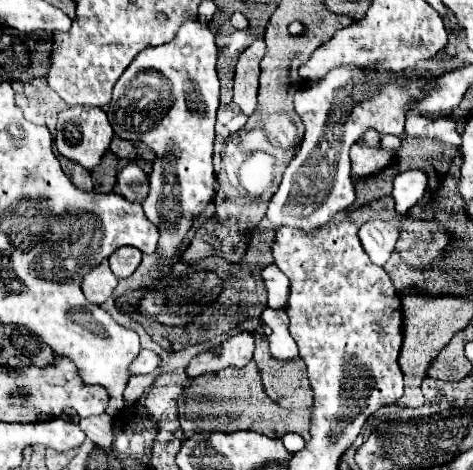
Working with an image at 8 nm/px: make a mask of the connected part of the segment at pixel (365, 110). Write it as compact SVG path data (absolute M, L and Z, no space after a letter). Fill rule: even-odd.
M450 49L436 55L434 59L422 61L414 69L404 71L412 81L408 87L400 87L396 77L400 73L380 73L380 71L360 71L358 67L336 67L324 79L306 83L294 95L294 109L300 115L306 133L300 143L298 155L288 165L284 179L270 199L266 219L274 227L292 225L304 231L316 231L328 225L340 211L346 211L354 203L354 185L350 179L350 157L348 151L352 143L370 127L378 133L392 133L402 137L406 107L416 95L422 95L422 87L456 67L450 67ZM360 73L376 73L376 83L370 89L360 87Z

